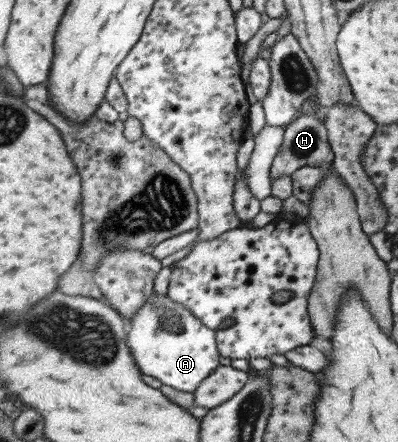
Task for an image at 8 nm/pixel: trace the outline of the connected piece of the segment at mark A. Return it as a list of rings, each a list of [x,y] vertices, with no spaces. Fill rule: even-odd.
[[[152,293],[126,326],[126,346],[140,374],[154,377],[164,386],[192,395],[209,373],[218,367],[214,332],[190,315],[182,305]]]

